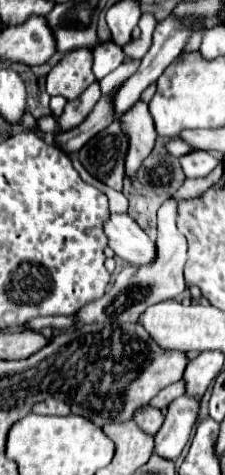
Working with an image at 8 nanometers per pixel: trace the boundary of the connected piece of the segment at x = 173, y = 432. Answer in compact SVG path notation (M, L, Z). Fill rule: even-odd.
M193 395L177 397L169 405L163 427L155 435L155 453L165 459L179 457L199 419L199 411L201 411L201 397Z

